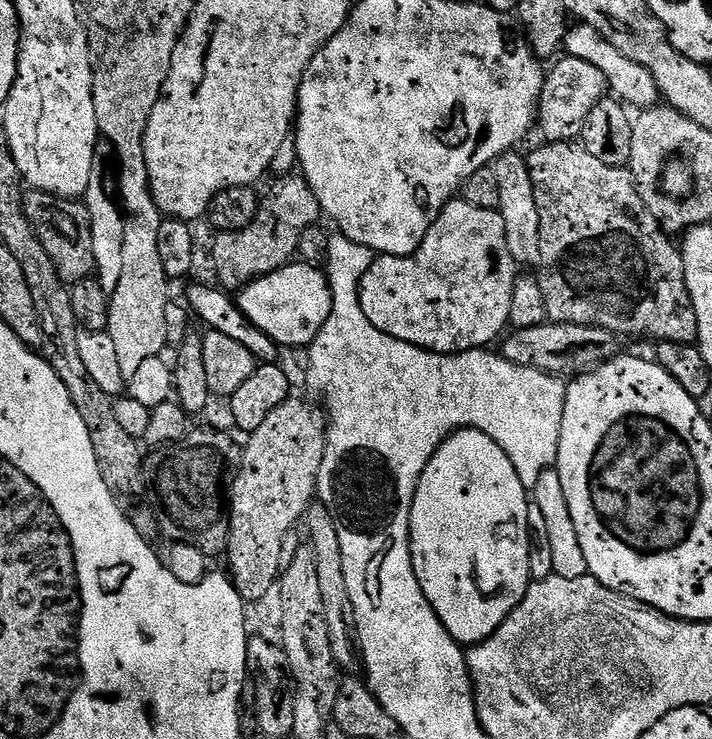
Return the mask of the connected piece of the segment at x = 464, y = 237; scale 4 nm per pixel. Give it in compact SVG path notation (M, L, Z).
M453 198L440 211L438 218L434 222L434 226L430 226L430 230L417 252L409 256L377 255L375 262L370 266L370 270L366 270L366 274L360 280L360 305L366 314L366 318L370 318L370 322L374 322L374 326L378 326L378 330L382 330L382 334L390 334L390 338L398 338L407 344L424 348L428 352L442 352L445 354L473 352L476 348L487 349L491 345L488 343L496 335L499 337L505 331L505 329L503 330L504 327L506 329L509 327L510 302L514 298L514 286L517 279L518 265L514 262L514 258L510 254L510 246L506 244L506 222L502 222L500 211L495 208L470 206L470 202L466 202L462 198Z

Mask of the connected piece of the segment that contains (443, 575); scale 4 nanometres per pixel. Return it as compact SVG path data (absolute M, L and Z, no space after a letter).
M461 428L459 432L453 432L446 438L446 442L442 442L442 446L436 451L434 458L430 458L426 470L422 470L422 478L418 482L418 490L414 494L414 506L410 510L412 565L414 574L418 578L418 584L422 586L422 594L426 594L426 602L430 602L430 606L438 614L442 626L446 626L448 633L461 646L481 644L486 638L490 638L490 634L494 634L494 630L498 630L498 626L502 626L502 622L506 622L506 618L515 610L518 602L522 602L528 585L533 581L530 574L530 538L528 537L529 503L529 489L524 487L522 478L518 478L518 470L514 470L514 462L510 462L506 450L502 450L502 446L498 446L498 442L494 442L494 438L482 434L477 428Z

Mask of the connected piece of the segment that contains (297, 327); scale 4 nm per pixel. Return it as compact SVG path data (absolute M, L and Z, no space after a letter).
M289 262L284 267L274 270L269 276L260 276L256 280L251 280L238 292L240 313L251 324L258 326L258 330L262 330L278 346L288 350L311 345L312 339L322 330L322 326L326 326L326 318L330 318L332 313L332 291L328 285L327 275L315 264L296 263Z

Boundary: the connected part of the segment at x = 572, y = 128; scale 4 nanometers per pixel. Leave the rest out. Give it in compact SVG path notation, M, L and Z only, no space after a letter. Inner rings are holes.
M567 54L561 55L552 66L547 69L540 95L538 132L540 128L543 139L549 144L575 141L586 126L586 118L590 118L590 110L605 99L608 83L598 66L590 66L590 62L582 62Z

